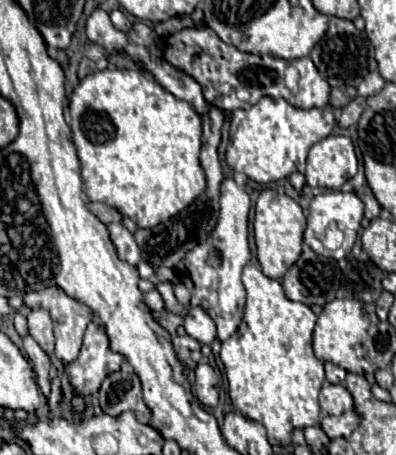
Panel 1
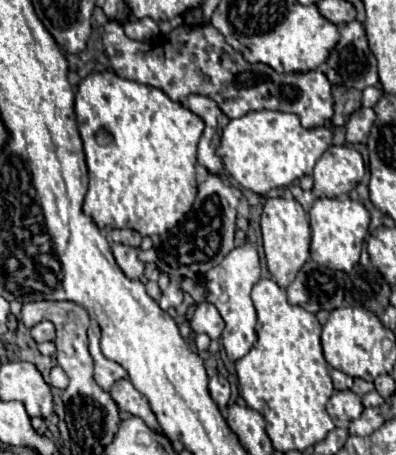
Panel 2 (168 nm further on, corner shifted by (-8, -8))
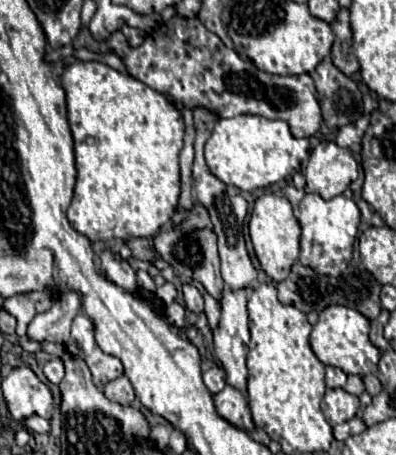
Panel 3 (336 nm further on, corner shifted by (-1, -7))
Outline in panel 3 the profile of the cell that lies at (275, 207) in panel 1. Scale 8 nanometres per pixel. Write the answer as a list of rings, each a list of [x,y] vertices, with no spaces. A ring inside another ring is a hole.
[[[265,193],[257,197],[253,213],[251,213],[251,221],[249,221],[249,233],[251,233],[251,241],[255,247],[257,259],[261,263],[261,269],[275,283],[283,281],[289,275],[291,265],[299,259],[299,251],[301,251],[299,247],[301,227],[293,215],[289,199],[281,195],[273,195],[273,193]]]

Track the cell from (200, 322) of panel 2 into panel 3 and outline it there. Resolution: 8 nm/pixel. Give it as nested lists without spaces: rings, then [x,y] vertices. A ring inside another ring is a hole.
[[[183,285],[183,295],[185,295],[185,305],[189,311],[193,311],[195,315],[203,313],[203,297],[201,293],[193,287],[193,285]]]

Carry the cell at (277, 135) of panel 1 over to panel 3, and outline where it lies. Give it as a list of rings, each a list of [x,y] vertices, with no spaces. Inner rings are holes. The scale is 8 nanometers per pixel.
[[[237,115],[219,119],[213,135],[205,143],[205,161],[209,171],[225,185],[235,185],[243,192],[252,192],[273,185],[293,171],[309,157],[309,139],[291,135],[289,125],[281,119],[265,119],[259,115]]]

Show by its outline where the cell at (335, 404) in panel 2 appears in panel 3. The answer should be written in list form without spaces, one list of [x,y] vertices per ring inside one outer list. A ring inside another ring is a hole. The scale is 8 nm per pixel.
[[[327,389],[323,397],[323,413],[331,425],[349,421],[359,411],[359,399],[345,389]]]

